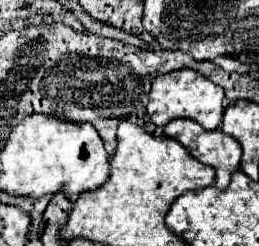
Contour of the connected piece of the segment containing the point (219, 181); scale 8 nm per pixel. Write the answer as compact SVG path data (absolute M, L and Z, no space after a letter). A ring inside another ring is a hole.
M172 119L168 125L164 125L162 129L162 135L178 141L182 147L188 149L188 153L198 159L200 163L204 165L210 165L216 169L216 181L214 185L218 189L224 189L230 185L230 177L234 171L240 169L240 143L234 139L234 137L228 137L226 133L222 131L206 131L202 125L198 125L196 121L192 119Z

